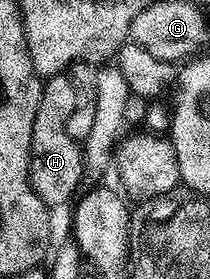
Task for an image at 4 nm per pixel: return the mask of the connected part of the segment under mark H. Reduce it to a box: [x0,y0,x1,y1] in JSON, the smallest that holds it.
[30,74,86,206]

